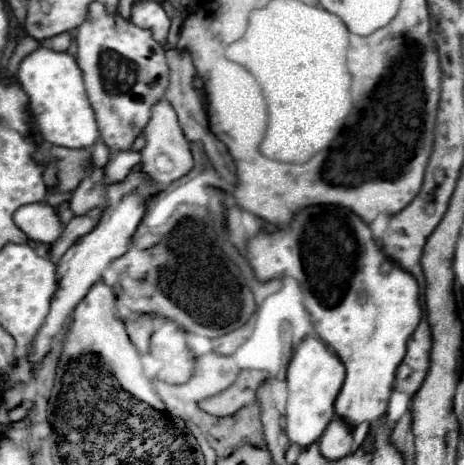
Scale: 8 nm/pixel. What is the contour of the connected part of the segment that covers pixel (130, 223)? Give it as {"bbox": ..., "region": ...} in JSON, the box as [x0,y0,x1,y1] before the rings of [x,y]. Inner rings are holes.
{"bbox":[31,165,153,369],"region":[[[135,165],[129,175],[123,181],[111,183],[105,189],[105,204],[103,205],[103,213],[95,227],[95,229],[85,235],[81,241],[73,243],[65,255],[59,261],[59,291],[53,297],[51,303],[51,311],[45,319],[45,325],[41,327],[35,343],[33,343],[33,355],[31,361],[35,363],[35,369],[39,367],[39,361],[49,353],[51,345],[57,341],[57,337],[63,333],[63,325],[69,321],[71,313],[75,311],[77,303],[87,295],[87,291],[101,279],[103,269],[117,257],[121,257],[131,243],[131,237],[145,213],[145,201],[151,197],[153,193],[153,183],[151,179],[147,179],[147,175],[143,175],[141,165]]]}

